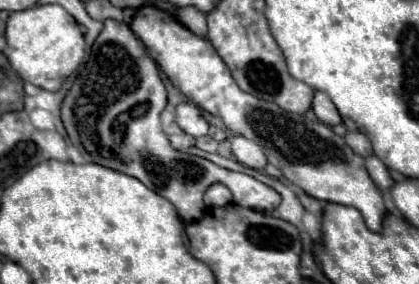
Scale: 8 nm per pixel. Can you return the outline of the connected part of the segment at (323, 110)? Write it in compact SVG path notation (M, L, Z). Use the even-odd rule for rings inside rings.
M321 91L315 93L315 99L313 99L313 111L315 111L317 119L319 119L321 123L329 125L329 127L335 127L335 125L341 123L341 115L339 115L337 107L335 107L333 101L331 101L325 93L321 93Z

